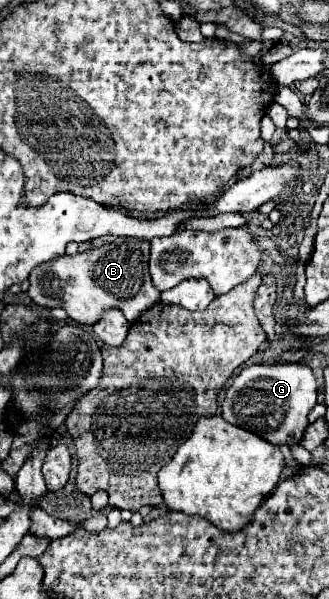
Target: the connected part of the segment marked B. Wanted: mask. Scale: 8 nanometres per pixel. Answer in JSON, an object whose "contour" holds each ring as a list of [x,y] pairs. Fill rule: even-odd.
{"contour":[[[116,239],[116,245],[90,249],[74,257],[62,255],[54,263],[42,263],[30,273],[30,299],[44,307],[64,309],[70,319],[80,325],[94,325],[106,311],[118,309],[128,323],[134,323],[146,309],[160,301],[160,291],[154,289],[148,273],[150,243],[142,239]]]}

